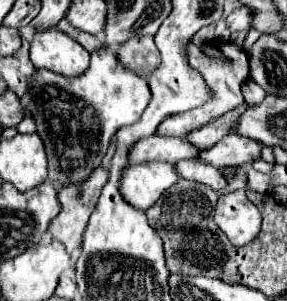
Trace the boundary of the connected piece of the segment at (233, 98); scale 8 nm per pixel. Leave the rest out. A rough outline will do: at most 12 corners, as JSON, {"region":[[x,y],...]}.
{"region":[[190,43],[188,65],[212,99],[170,115],[158,135],[184,137],[244,103],[248,55],[232,43]]}

